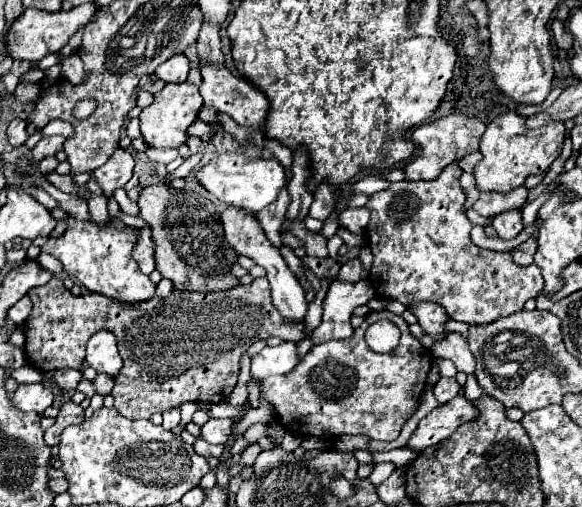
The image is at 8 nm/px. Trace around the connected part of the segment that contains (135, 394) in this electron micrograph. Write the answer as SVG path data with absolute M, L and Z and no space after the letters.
M265 277L255 279L251 285L237 285L229 291L219 293L173 293L169 297L153 297L145 303L111 303L113 299L103 297L99 293L71 295L69 289L63 287L61 279L51 279L43 287L35 287L29 291L33 309L25 321L25 353L27 363L39 371L55 371L55 369L81 369L85 361L85 343L97 331L111 331L117 337L119 353L123 355L123 369L114 377L112 395L114 407L127 419L151 419L153 413L163 413L171 407L181 407L187 401L205 401L219 403L227 401L231 391L237 385L241 371L243 353L259 339L281 337L283 341L299 343L305 339L305 323L289 323L277 315L269 295L269 281Z

